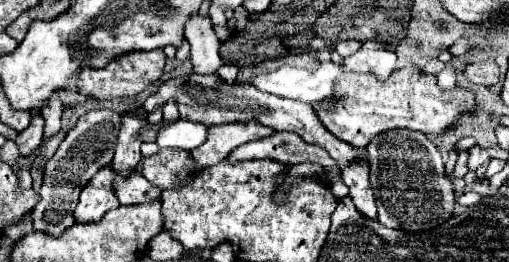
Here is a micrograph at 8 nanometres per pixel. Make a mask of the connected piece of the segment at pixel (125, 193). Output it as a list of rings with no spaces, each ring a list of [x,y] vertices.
[[[112,169],[112,173],[114,173],[114,193],[122,205],[138,205],[160,199],[158,187],[146,181],[138,171],[130,171],[128,175],[118,175],[118,171]]]

